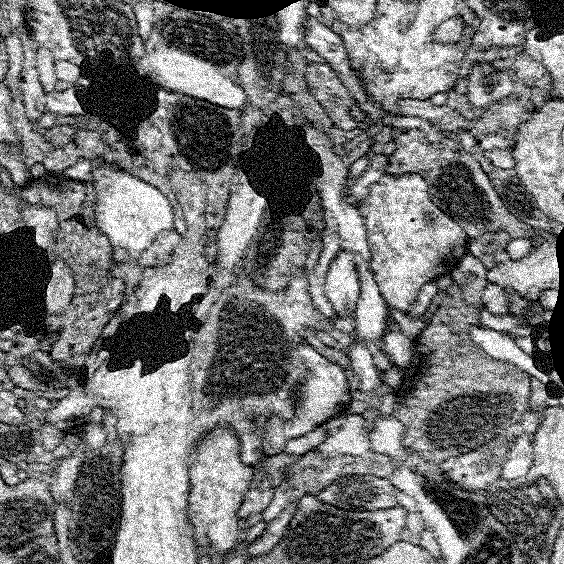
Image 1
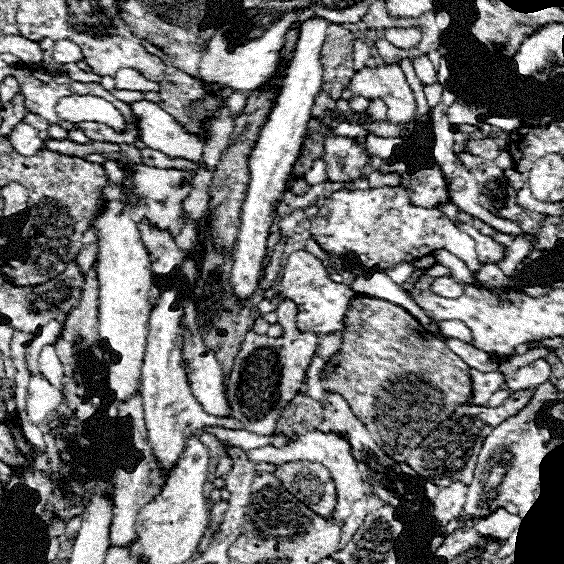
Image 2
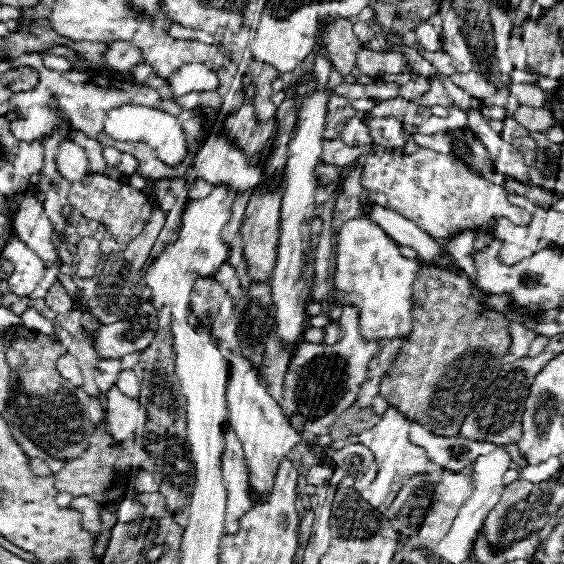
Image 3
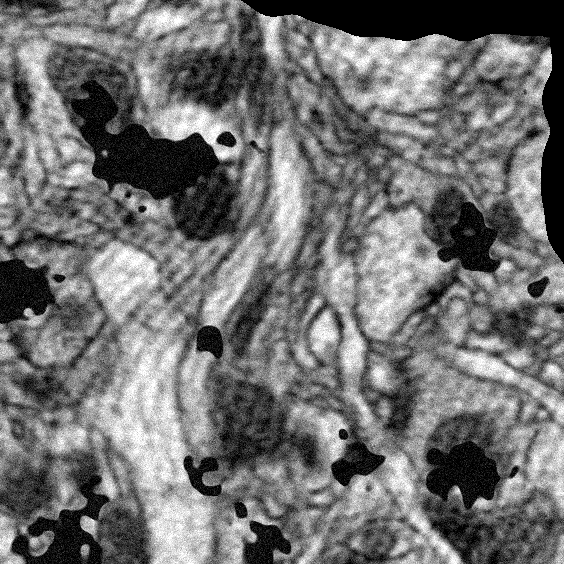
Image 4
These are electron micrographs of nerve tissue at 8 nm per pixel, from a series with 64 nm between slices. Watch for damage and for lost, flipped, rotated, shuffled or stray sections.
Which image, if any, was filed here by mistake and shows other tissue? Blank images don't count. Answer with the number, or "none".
none

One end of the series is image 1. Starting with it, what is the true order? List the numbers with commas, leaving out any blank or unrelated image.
1, 4, 2, 3

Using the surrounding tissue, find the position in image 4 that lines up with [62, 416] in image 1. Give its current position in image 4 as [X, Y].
[65, 452]

